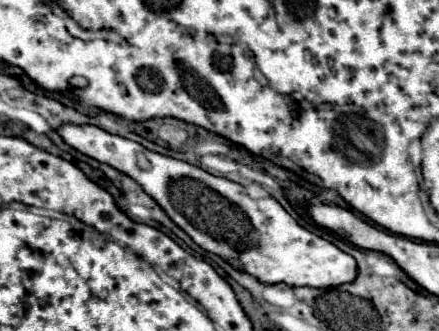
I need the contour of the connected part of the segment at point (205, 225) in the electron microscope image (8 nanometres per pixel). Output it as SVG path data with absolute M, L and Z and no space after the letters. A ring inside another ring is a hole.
M65 125L59 129L59 135L83 155L129 175L201 249L219 255L235 269L253 275L259 283L327 289L353 283L359 275L357 261L351 255L303 229L273 197L253 201L239 183L215 177L185 161L159 155L93 125Z

